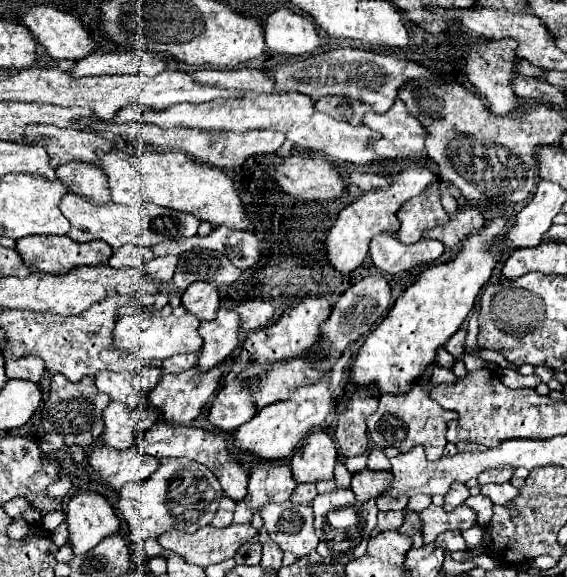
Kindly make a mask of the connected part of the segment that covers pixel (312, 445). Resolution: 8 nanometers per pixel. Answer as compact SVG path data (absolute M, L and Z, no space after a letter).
M319 430L303 438L291 458L291 472L297 484L315 484L319 480L331 480L337 462L337 448L333 438Z

